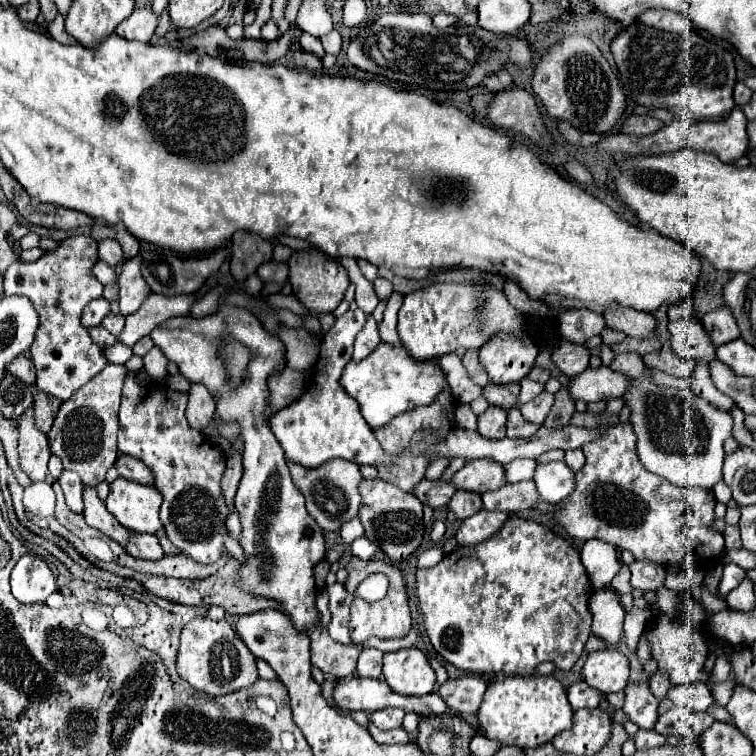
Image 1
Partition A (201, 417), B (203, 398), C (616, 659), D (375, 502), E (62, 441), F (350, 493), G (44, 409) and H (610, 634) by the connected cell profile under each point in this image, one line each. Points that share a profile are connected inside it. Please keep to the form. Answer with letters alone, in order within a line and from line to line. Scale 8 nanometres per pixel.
A B
C
D
E
F
G
H

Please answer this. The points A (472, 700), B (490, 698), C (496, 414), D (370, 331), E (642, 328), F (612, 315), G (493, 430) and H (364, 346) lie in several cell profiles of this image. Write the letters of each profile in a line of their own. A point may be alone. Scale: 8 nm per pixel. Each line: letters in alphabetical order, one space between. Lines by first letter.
A
B
C G
D H
E F

